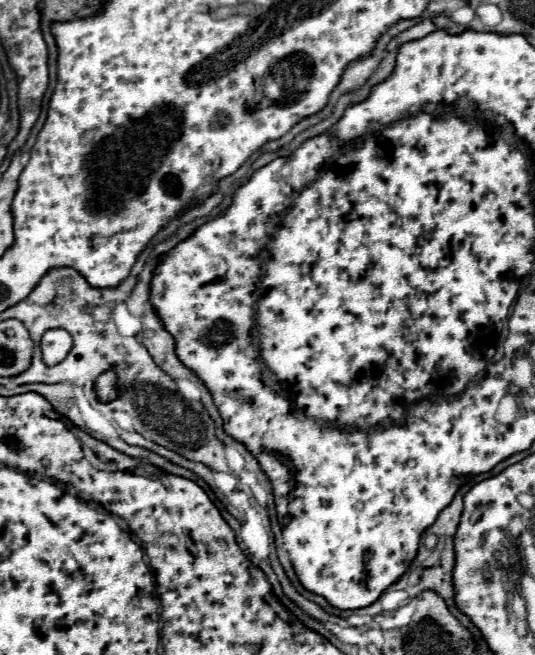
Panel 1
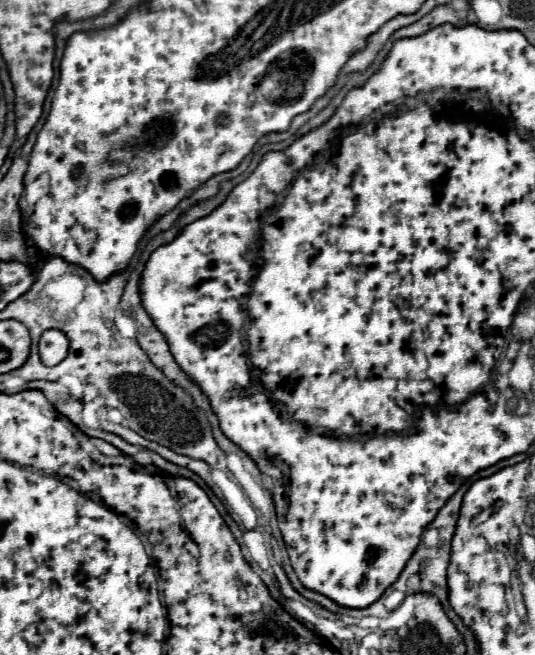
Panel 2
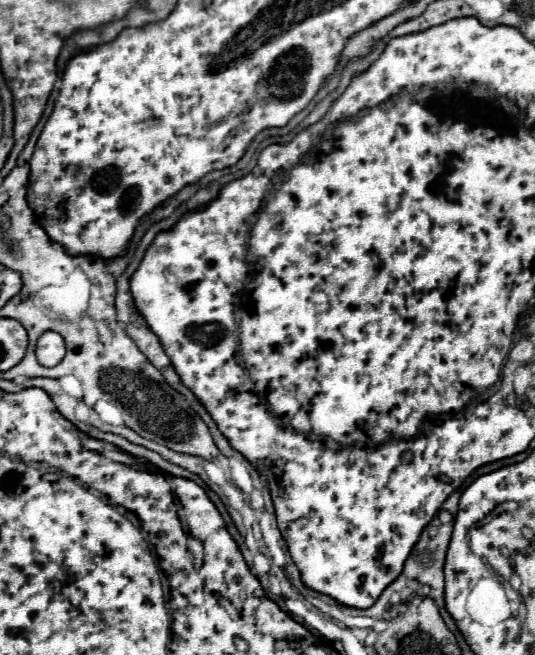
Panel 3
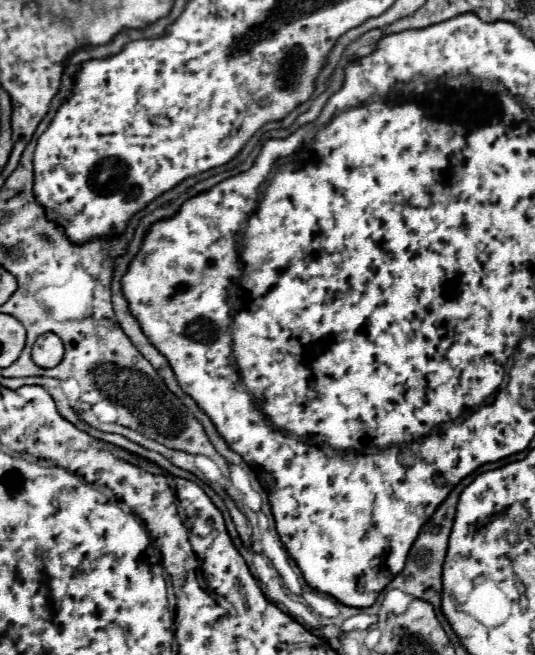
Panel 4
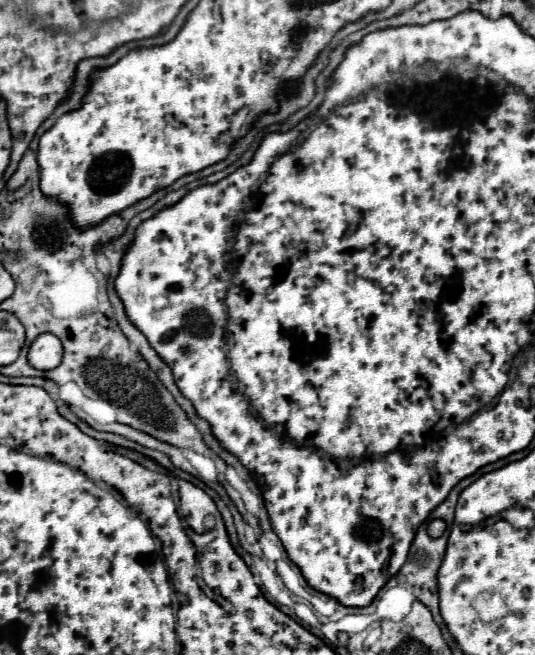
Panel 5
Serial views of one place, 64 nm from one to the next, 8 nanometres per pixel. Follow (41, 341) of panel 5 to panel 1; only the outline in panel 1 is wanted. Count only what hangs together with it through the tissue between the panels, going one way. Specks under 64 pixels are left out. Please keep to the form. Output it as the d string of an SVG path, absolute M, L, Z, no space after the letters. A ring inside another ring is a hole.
M56 328L56 330L48 330L44 336L42 336L42 360L44 364L48 366L54 366L58 362L62 362L68 352L72 350L72 336L62 330L62 328Z

